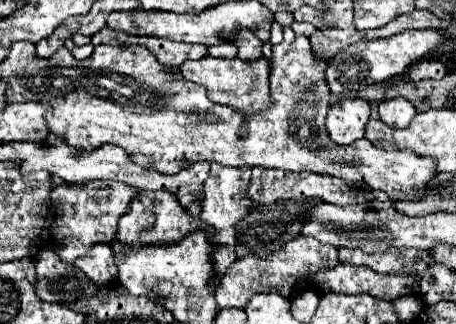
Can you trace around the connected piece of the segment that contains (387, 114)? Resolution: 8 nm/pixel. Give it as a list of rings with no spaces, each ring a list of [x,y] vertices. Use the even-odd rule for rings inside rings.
[[[391,98],[379,104],[379,118],[391,128],[407,128],[415,116],[415,106],[405,98]]]

